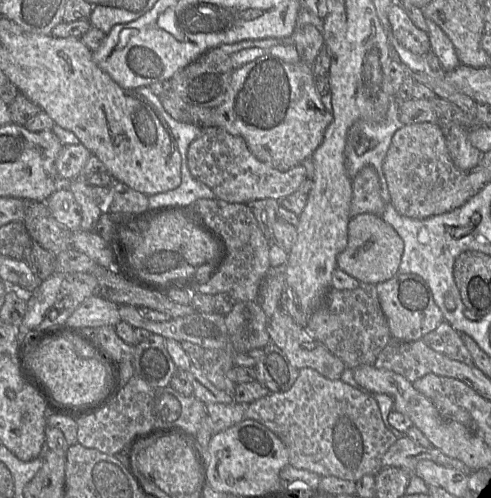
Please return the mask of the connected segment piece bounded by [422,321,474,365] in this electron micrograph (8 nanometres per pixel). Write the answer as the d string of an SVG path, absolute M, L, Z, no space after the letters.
M442 321L436 329L426 334L422 340L433 350L450 359L474 365L471 353L460 334L448 322Z

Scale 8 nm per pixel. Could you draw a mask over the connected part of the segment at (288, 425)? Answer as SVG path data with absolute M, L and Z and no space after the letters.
M312 368L300 369L295 383L289 390L271 392L248 404L245 419L259 422L277 435L288 451L289 464L294 468L305 469L321 477L334 476L353 482L357 482L366 474L376 476L383 468L383 456L397 440L386 428L379 405L372 396L341 379L327 379Z

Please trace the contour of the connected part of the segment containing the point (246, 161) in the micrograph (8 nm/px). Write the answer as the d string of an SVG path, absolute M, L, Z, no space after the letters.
M216 126L201 129L201 135L188 147L188 167L197 180L214 192L215 199L244 204L259 199L280 200L294 193L307 179L302 164L281 172L257 159L242 137L233 136Z

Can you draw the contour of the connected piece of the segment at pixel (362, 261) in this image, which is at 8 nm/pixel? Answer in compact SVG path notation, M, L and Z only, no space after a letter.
M370 213L352 217L348 223L348 243L337 256L337 267L361 283L378 284L398 273L404 242L381 216Z

